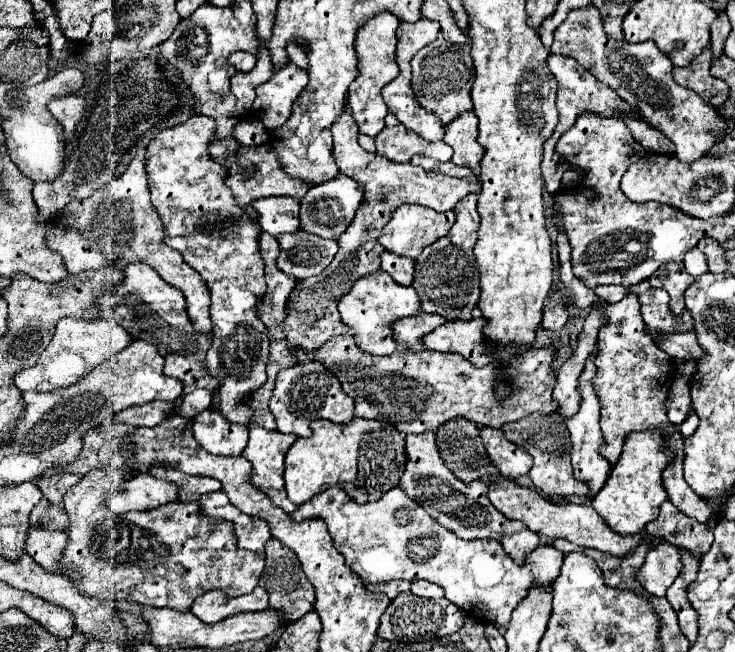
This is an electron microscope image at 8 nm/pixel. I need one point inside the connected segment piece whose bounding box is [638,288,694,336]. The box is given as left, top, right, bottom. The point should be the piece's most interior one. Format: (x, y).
(655, 310)

